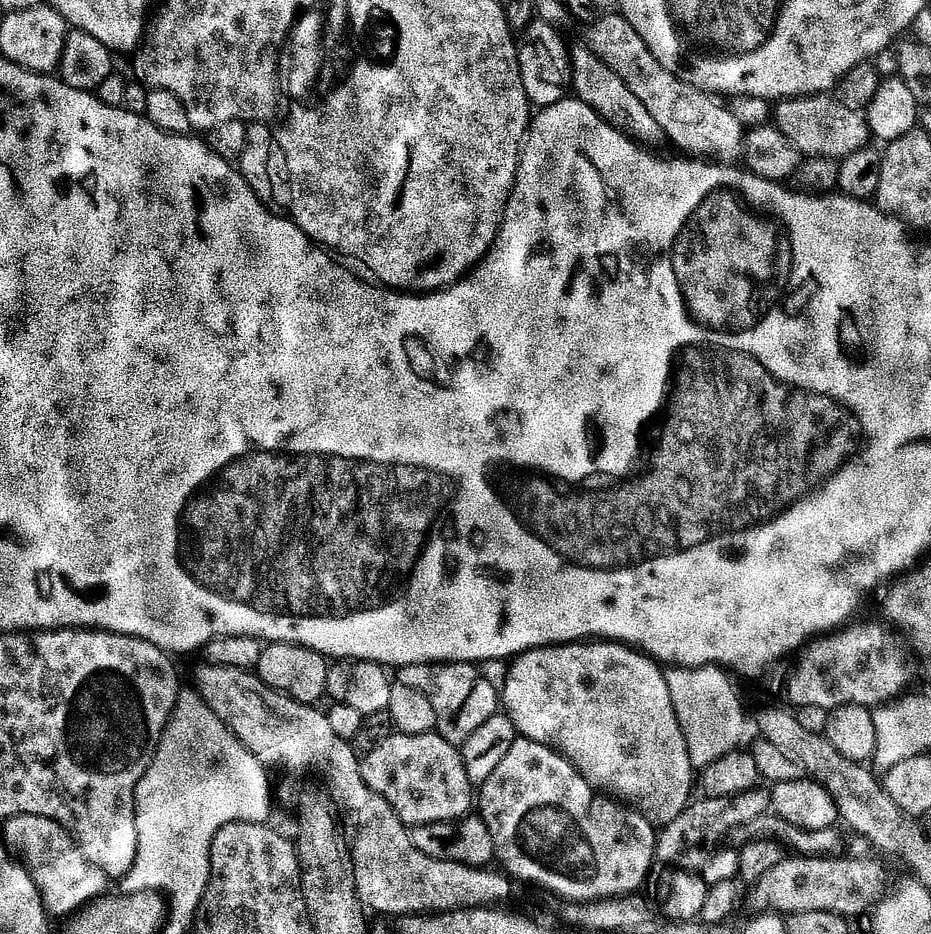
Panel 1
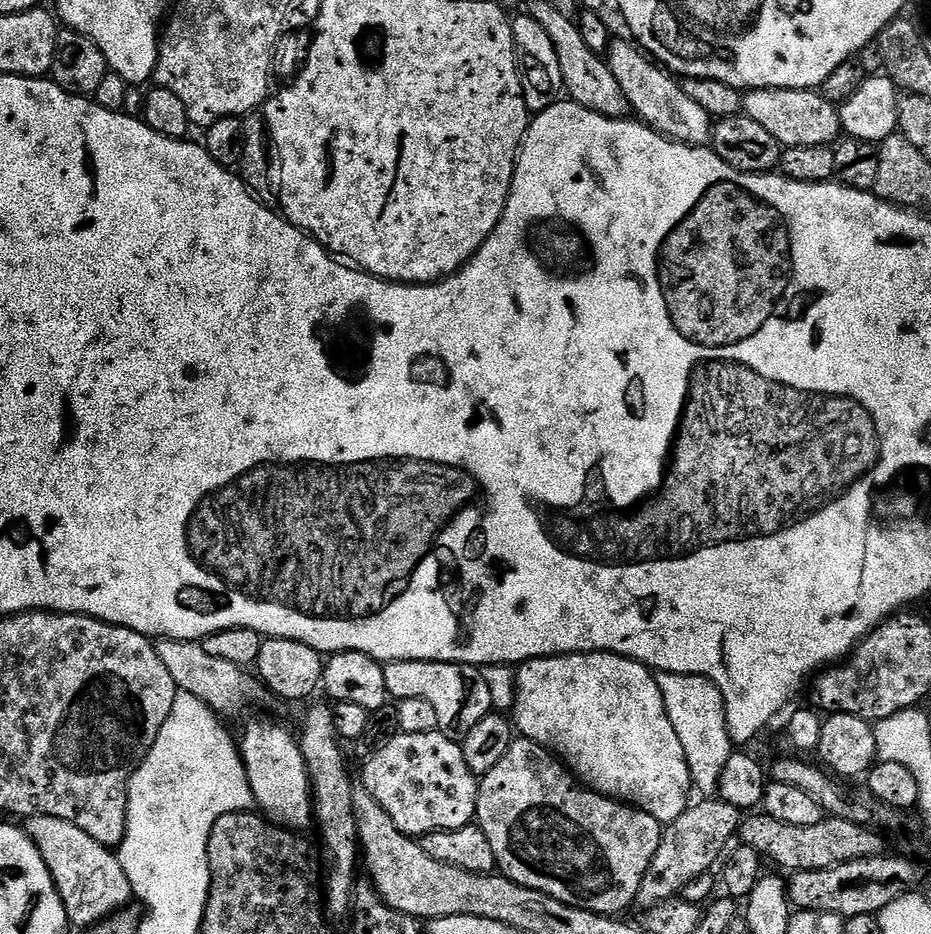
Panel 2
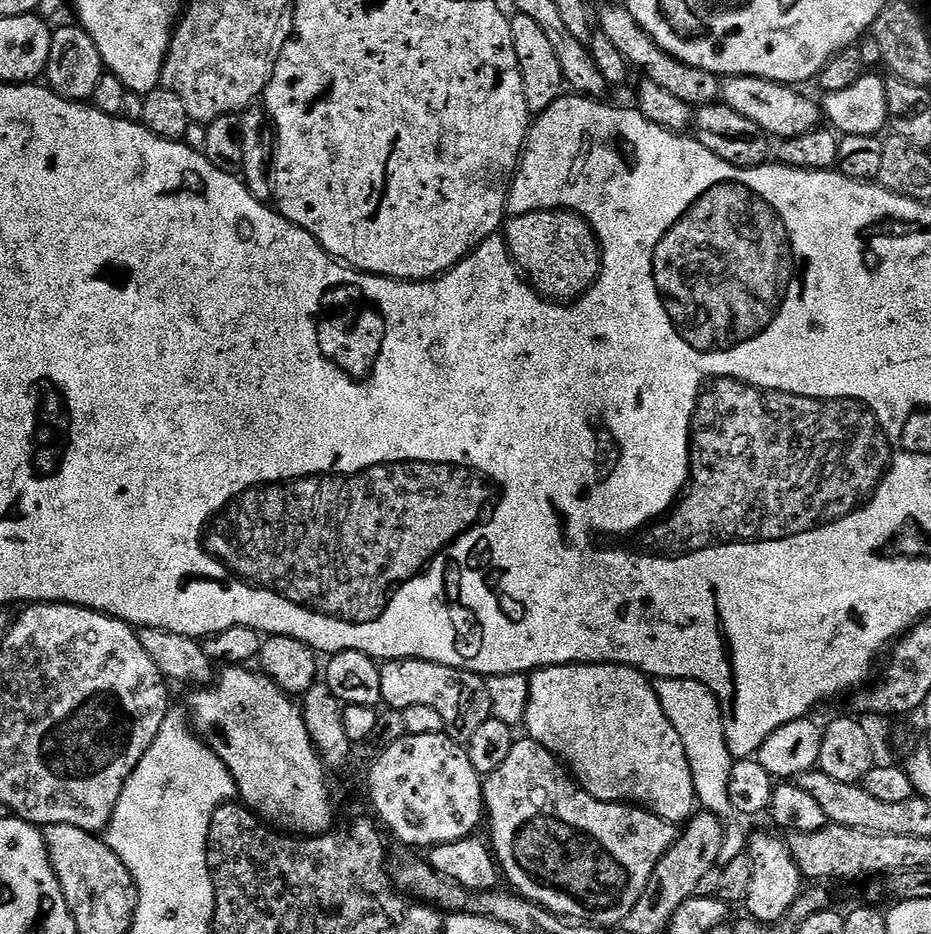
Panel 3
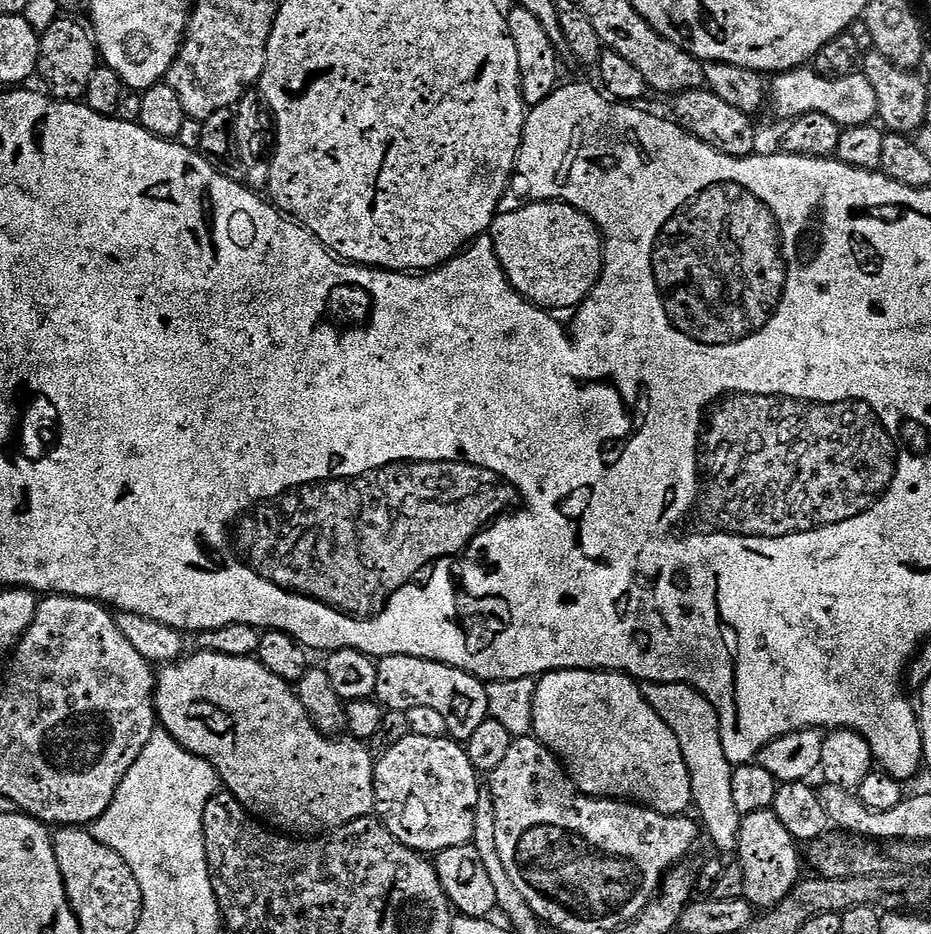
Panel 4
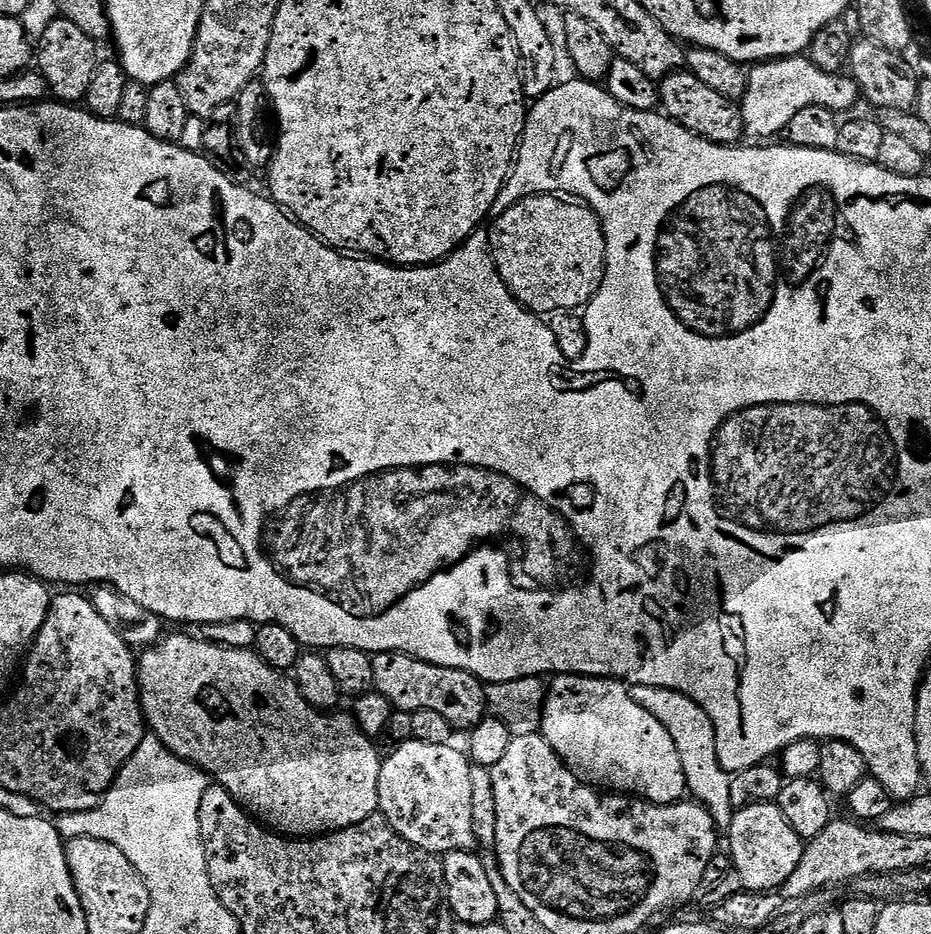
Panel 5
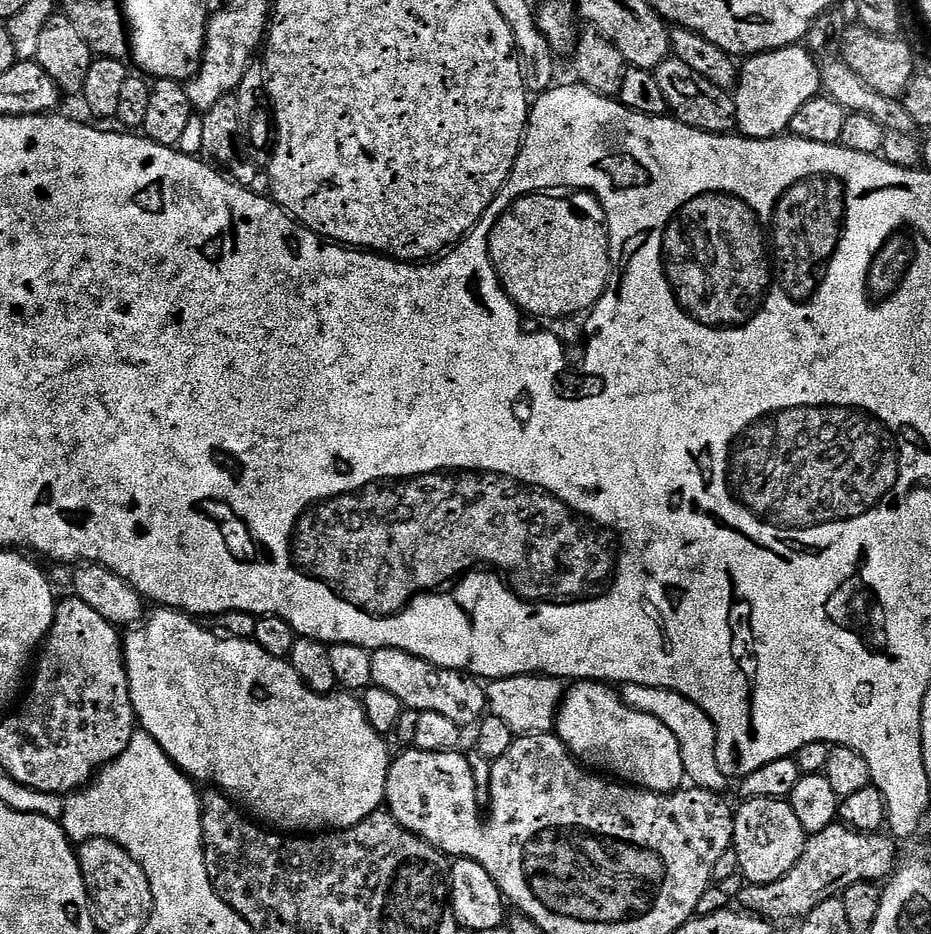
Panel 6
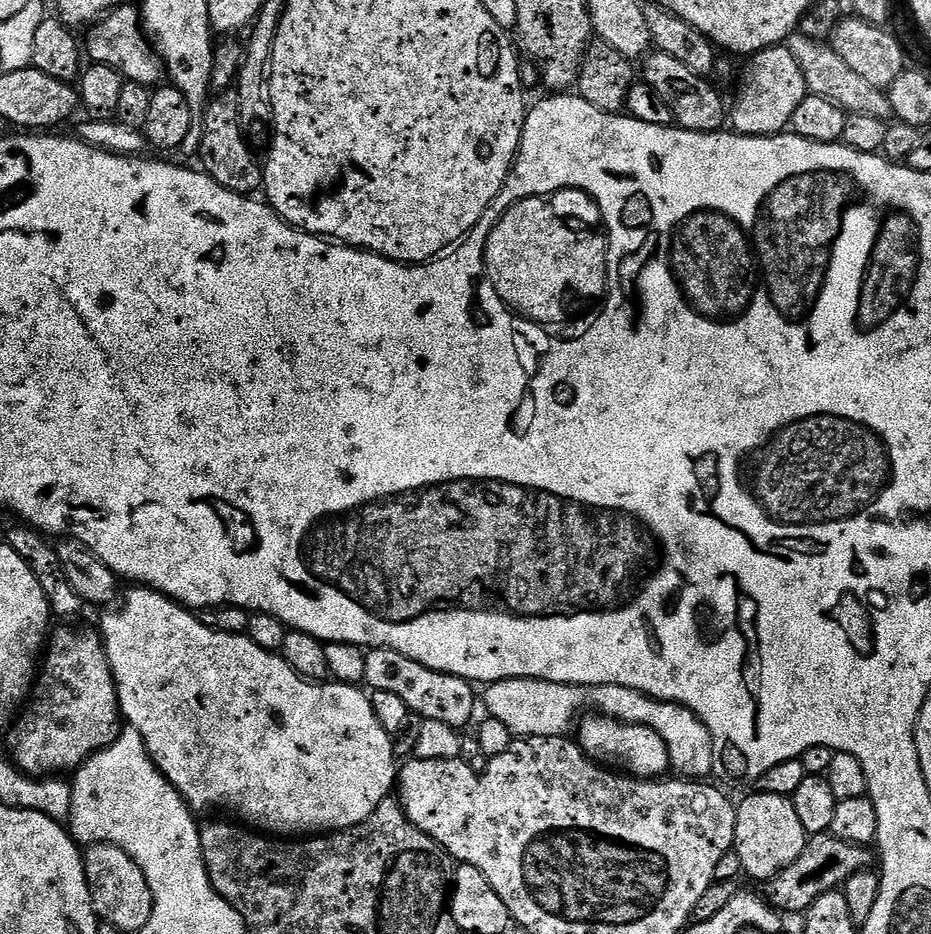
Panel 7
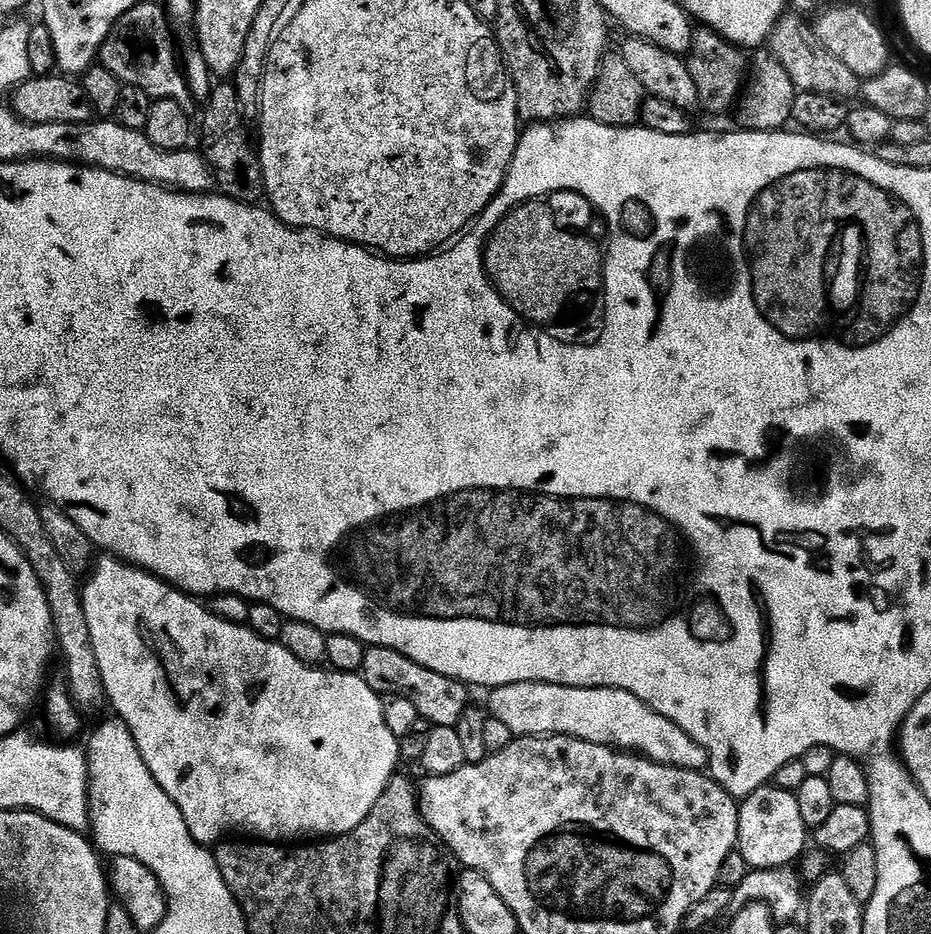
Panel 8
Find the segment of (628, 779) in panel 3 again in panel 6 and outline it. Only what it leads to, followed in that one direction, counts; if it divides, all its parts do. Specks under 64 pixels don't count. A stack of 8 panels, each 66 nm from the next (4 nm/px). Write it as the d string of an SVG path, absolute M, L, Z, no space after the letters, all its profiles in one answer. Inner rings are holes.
M576 682L572 688L563 693L556 713L554 725L555 735L561 744L569 752L580 756L596 756L600 764L616 764L616 768L622 775L640 776L638 781L641 789L657 794L671 794L685 783L684 763L680 753L680 743L674 738L674 734L658 718L643 716L640 712L633 712L619 695L609 685L603 682ZM640 755L642 759L648 760L648 764L635 764L632 756Z

